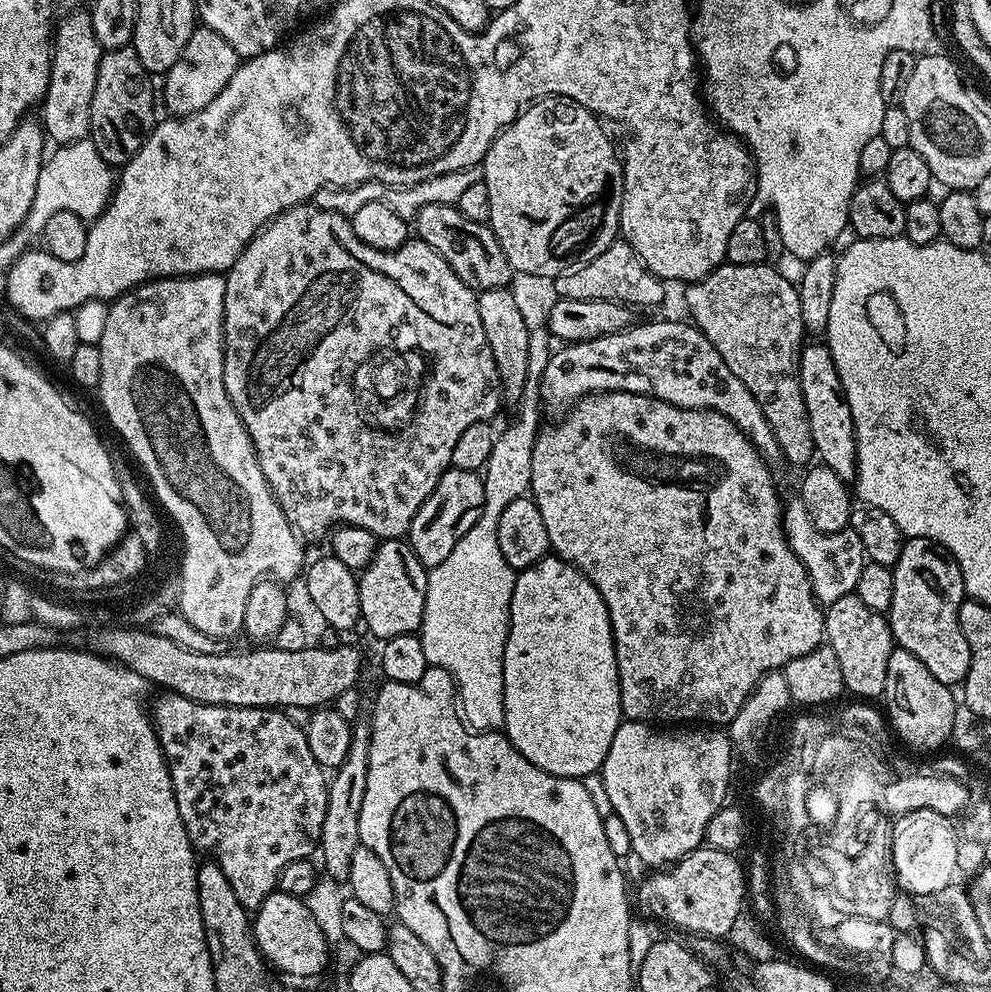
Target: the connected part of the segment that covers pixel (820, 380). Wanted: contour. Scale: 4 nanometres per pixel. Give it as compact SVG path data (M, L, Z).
M808 342L801 348L800 381L802 382L802 398L806 398L806 418L810 418L810 435L814 437L819 463L834 470L834 474L838 474L838 478L842 478L845 482L855 481L854 418L850 414L850 402L844 396L842 382L836 373L834 358L830 354L827 343Z

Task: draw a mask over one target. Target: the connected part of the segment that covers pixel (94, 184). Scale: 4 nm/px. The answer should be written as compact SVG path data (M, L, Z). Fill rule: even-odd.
M91 138L78 142L61 144L56 153L49 155L38 174L38 186L34 190L34 202L30 206L30 214L24 220L23 231L39 237L44 231L46 222L58 210L70 210L70 214L78 214L85 222L91 222L104 213L114 191L114 168L106 163L102 154L94 146Z

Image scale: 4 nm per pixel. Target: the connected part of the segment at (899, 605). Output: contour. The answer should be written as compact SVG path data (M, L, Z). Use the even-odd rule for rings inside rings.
M909 536L904 541L898 562L891 569L894 602L890 602L886 615L893 641L914 654L938 682L949 686L963 685L970 670L970 646L960 625L960 606L966 593L958 562L938 542Z

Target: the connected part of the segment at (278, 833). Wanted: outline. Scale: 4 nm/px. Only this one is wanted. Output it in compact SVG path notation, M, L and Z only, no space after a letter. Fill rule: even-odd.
M160 694L156 700L156 705L151 705L150 719L152 727L156 729L156 736L160 739L160 748L164 751L164 760L168 763L168 769L170 770L170 778L172 779L172 785L174 786L174 798L178 802L178 814L182 814L182 822L186 826L186 834L188 840L192 843L193 849L197 853L203 854L205 857L210 858L211 863L216 864L222 870L222 874L226 874L226 882L230 882L230 886L234 890L234 894L238 898L238 902L245 908L245 910L255 910L262 906L262 902L266 902L266 898L274 891L277 891L277 884L279 882L280 875L285 870L286 866L295 860L302 860L311 857L313 853L317 851L320 835L322 834L322 824L326 822L326 808L328 802L328 786L330 783L329 777L326 775L325 769L320 767L320 764L315 760L314 755L310 752L310 745L307 741L307 734L303 727L296 725L286 716L283 710L277 710L275 708L235 708L234 706L222 706L221 704L196 704L190 698L185 696L178 696L175 694Z

